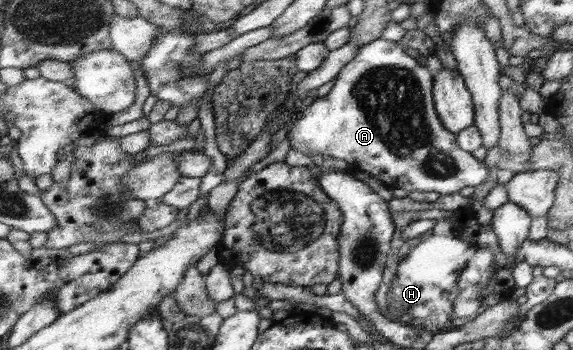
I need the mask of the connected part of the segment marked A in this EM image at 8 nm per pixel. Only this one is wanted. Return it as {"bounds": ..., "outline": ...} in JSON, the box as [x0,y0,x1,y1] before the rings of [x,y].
{"bounds":[285,39,489,195],"outline":[[[376,39],[362,48],[357,49],[356,56],[340,71],[340,74],[335,78],[336,83],[328,95],[325,97],[316,97],[316,100],[310,106],[300,106],[298,113],[293,114],[295,123],[291,126],[285,125],[288,129],[287,137],[290,140],[290,148],[302,151],[310,157],[314,155],[327,155],[336,159],[344,160],[350,167],[358,169],[362,172],[370,174],[370,176],[380,180],[386,186],[392,189],[399,187],[409,191],[436,191],[441,195],[448,195],[459,192],[464,187],[478,187],[486,183],[489,176],[489,169],[483,163],[472,156],[471,152],[464,151],[464,148],[459,146],[458,135],[448,131],[444,127],[439,115],[434,111],[435,105],[432,105],[432,75],[430,71],[422,65],[418,65],[418,61],[414,57],[410,57],[398,42],[386,41],[386,39]]]}

